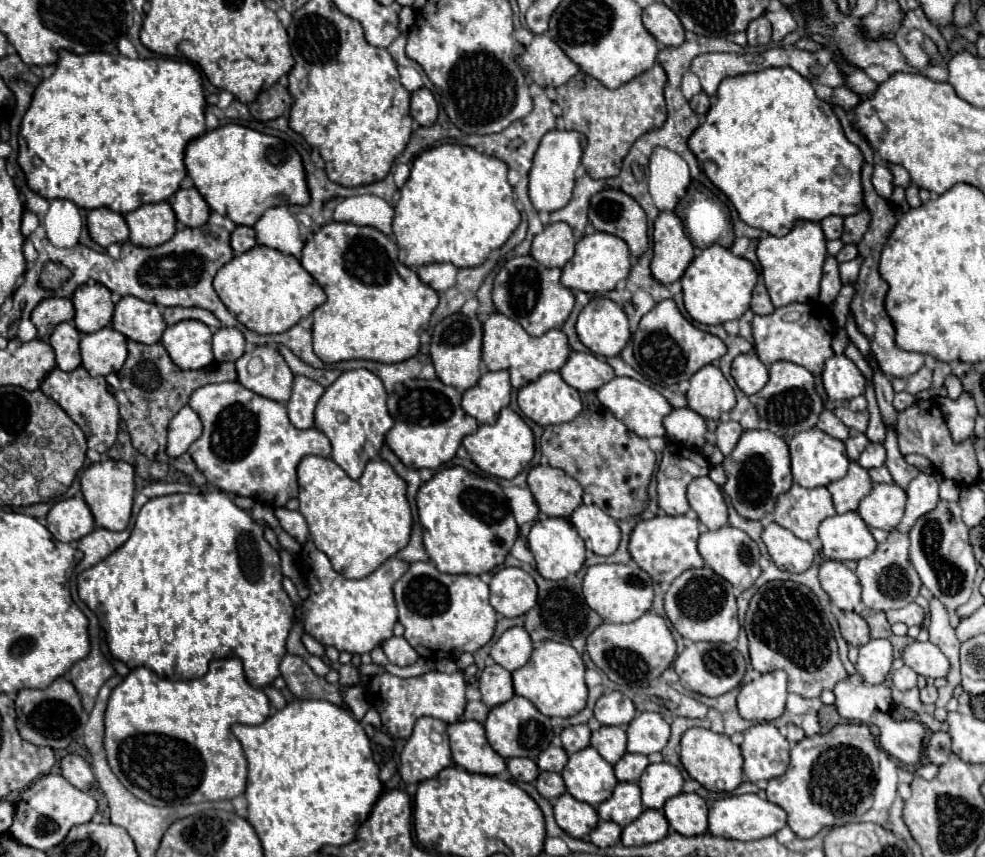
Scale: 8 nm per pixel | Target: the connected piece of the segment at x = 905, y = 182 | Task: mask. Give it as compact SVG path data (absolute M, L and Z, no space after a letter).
M888 165L888 167L890 167L890 171L892 171L892 175L894 175L894 185L896 185L896 187L906 189L906 187L912 185L912 179L908 177L908 171L904 171L900 165Z

